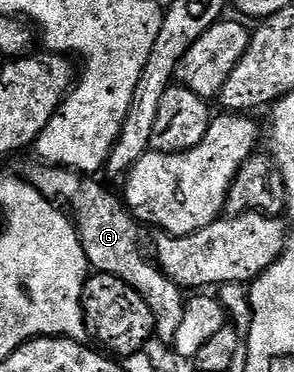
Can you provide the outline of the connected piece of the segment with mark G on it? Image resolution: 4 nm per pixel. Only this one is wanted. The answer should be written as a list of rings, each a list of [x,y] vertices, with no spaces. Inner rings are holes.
[[[38,162],[38,165],[28,173],[28,179],[36,190],[40,190],[44,199],[57,202],[68,209],[82,240],[87,265],[94,272],[112,274],[120,278],[120,282],[127,282],[132,286],[144,302],[147,302],[154,316],[154,336],[162,339],[166,346],[173,345],[176,330],[184,319],[185,293],[181,285],[164,275],[155,263],[148,258],[148,261],[146,260],[140,246],[141,225],[131,215],[125,203],[119,197],[117,200],[105,188],[105,183],[97,184],[94,181],[97,179],[76,172],[72,168],[60,168]]]

